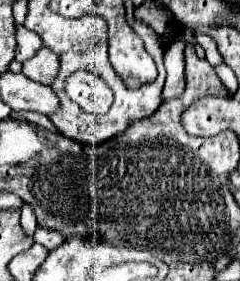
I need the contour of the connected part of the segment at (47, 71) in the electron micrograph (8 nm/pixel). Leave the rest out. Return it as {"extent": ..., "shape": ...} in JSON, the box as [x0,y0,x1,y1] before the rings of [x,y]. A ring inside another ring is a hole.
{"extent":[22,47,58,85],"shape":[[[42,47],[32,59],[24,61],[22,65],[22,73],[42,85],[52,85],[52,81],[58,75],[58,59],[56,55],[52,55],[52,51],[48,51],[46,47]]]}

